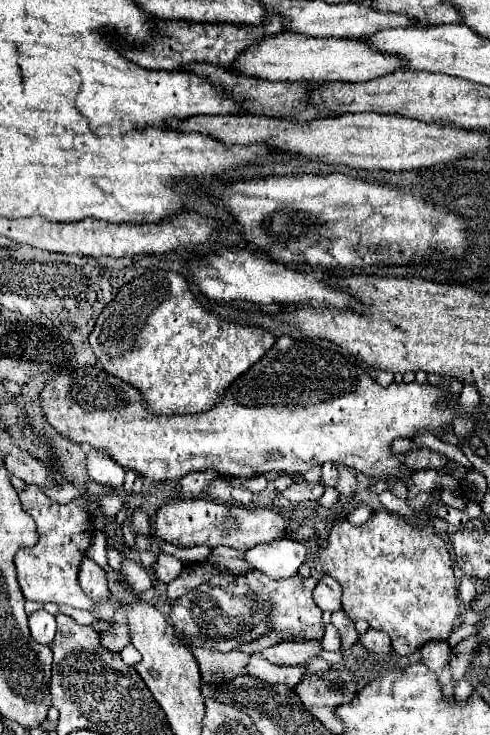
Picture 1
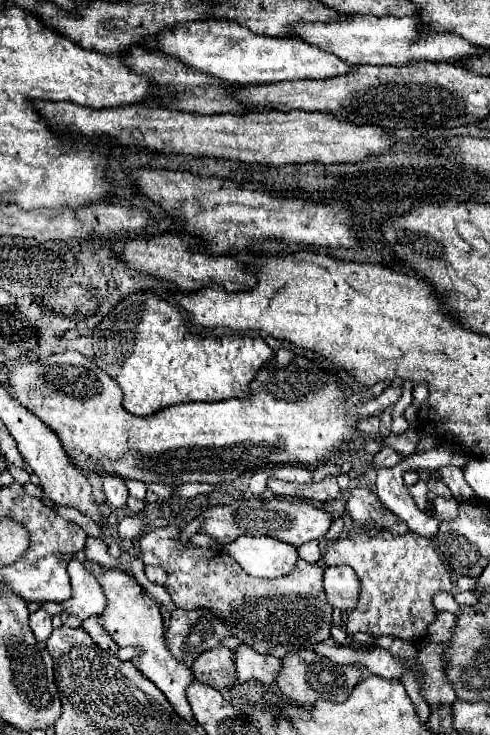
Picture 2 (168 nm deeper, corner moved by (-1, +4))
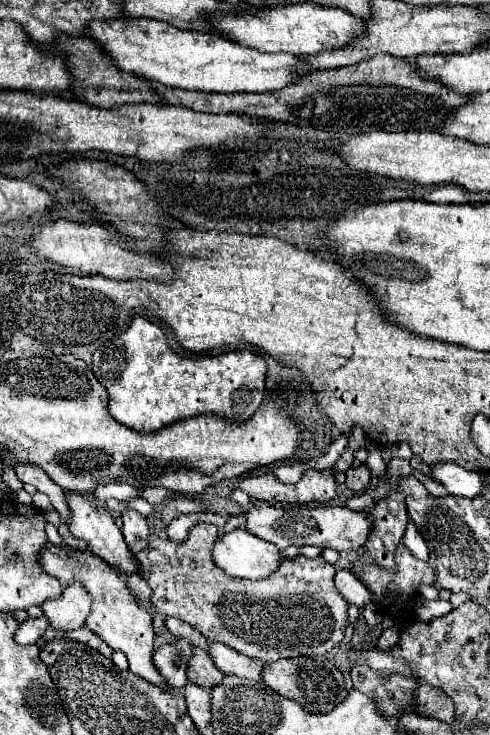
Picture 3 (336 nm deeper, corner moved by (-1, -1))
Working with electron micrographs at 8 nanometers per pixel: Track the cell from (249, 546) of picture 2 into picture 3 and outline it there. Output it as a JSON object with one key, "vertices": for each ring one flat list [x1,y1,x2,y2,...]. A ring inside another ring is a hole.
{"vertices":[[246,529,224,533,212,547,212,561,230,577,260,579,278,567,278,547]]}

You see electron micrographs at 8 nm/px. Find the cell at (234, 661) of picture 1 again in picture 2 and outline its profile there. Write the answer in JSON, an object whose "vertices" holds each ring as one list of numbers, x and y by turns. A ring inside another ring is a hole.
{"vertices":[[218,646,202,652,192,664,194,678,202,684,208,684,220,692,226,692,238,684,234,668,234,652]]}

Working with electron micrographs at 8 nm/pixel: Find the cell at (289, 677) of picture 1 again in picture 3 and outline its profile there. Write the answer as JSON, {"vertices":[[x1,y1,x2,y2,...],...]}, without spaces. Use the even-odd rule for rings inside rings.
{"vertices":[[210,643,210,647,206,647,210,659,214,661,214,665,224,673,224,675,236,675,236,677,244,677,244,679,252,679,252,681,260,681,260,673,264,663,258,659,250,659,242,653,236,653,234,649,228,649,222,643]]}

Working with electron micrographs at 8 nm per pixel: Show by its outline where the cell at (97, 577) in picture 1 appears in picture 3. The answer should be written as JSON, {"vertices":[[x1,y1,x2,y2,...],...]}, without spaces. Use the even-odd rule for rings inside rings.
{"vertices":[[72,583,64,589,62,597,54,601,44,601,40,609,44,611,50,627,72,631,84,625,84,619,90,613,90,603,92,599,86,589,82,589,82,585,78,583]]}

